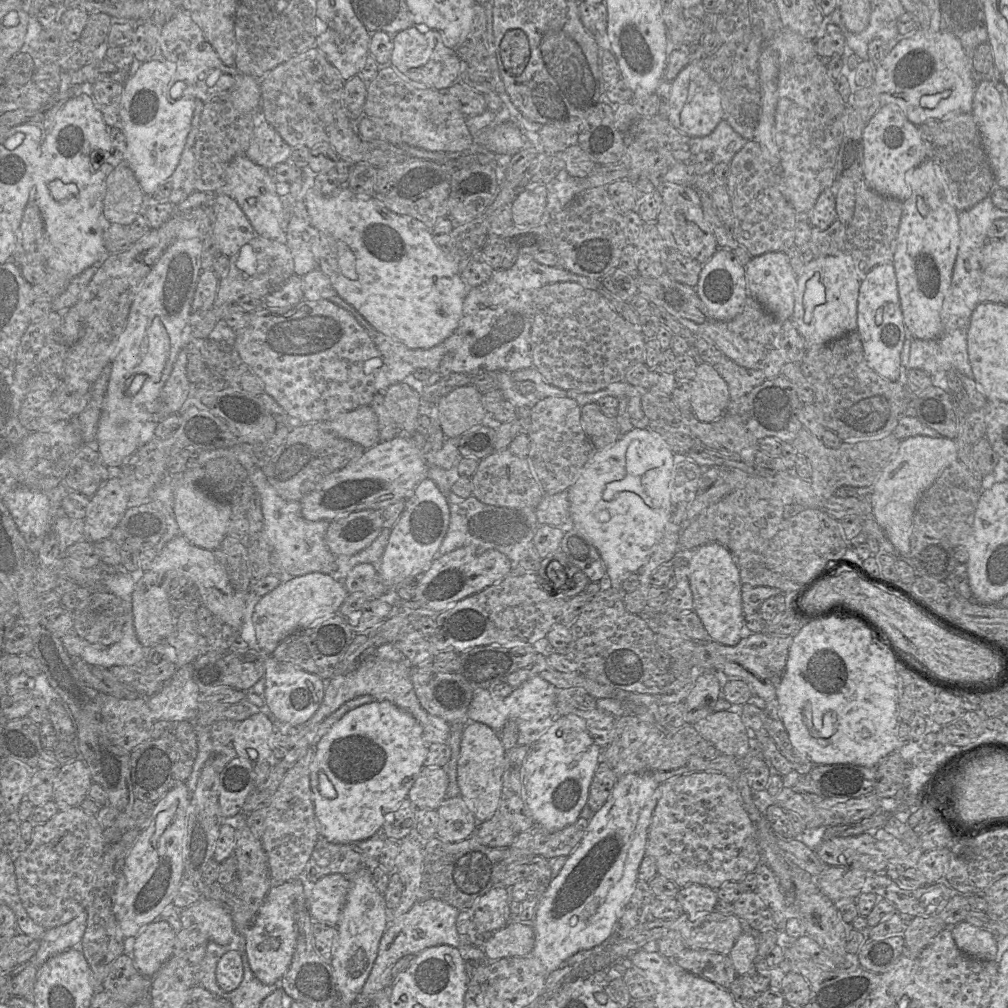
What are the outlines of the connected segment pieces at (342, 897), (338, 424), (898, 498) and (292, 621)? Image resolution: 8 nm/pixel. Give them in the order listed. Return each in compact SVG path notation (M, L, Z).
M328 874L317 880L310 893L309 912L314 921L337 926L350 888L350 877Z
M370 406L341 413L324 423L339 438L351 441L365 450L379 442L378 420Z
M913 436L900 441L895 454L878 476L874 483L872 517L901 555L910 554L913 518L921 495L956 460L958 453L955 439Z
M312 572L302 576L285 577L275 589L256 604L252 620L259 649L272 655L277 646L296 631L310 628L327 617L338 613L348 595L342 581L330 575Z

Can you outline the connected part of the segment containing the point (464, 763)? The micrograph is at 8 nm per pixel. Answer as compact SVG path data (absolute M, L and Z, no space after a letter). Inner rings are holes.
M480 722L465 725L457 761L457 784L478 823L490 819L498 809L505 754L499 732Z

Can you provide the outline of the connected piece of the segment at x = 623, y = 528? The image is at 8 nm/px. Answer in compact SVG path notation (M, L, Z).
M636 424L636 427L633 430L623 436L620 436L620 438L610 447L604 450L595 450L589 461L581 469L576 481L568 490L573 525L581 530L584 530L599 551L602 561L606 567L606 574L608 574L611 579L612 588L618 590L622 589L623 581L632 573L639 572L639 570L648 561L650 555L654 552L657 544L660 542L664 533L663 524L666 523L666 516L669 513L672 499L674 464L685 459L688 458L686 456L678 456L674 454L665 440L658 433L650 430L645 424Z

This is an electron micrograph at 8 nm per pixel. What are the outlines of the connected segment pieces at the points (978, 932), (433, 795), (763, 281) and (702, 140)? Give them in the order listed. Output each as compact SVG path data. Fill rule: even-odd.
M966 921L952 926L956 946L966 955L982 961L995 961L998 937L990 931Z
M423 767L411 786L407 798L418 809L436 810L446 798L448 777L443 767Z
M770 252L753 257L746 266L746 282L749 295L782 322L792 318L797 279L798 277L793 272L785 252Z
M723 119L708 136L690 139L691 157L688 161L697 161L702 165L706 165L709 161L712 164L721 162L730 164L747 142L748 140Z

